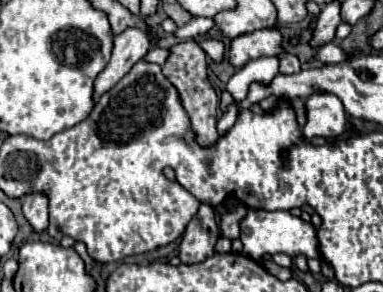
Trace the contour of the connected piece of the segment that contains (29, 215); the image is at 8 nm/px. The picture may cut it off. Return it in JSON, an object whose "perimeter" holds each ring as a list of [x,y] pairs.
{"perimeter":[[[33,193],[21,199],[23,201],[23,215],[29,221],[35,233],[47,231],[47,197]]]}

